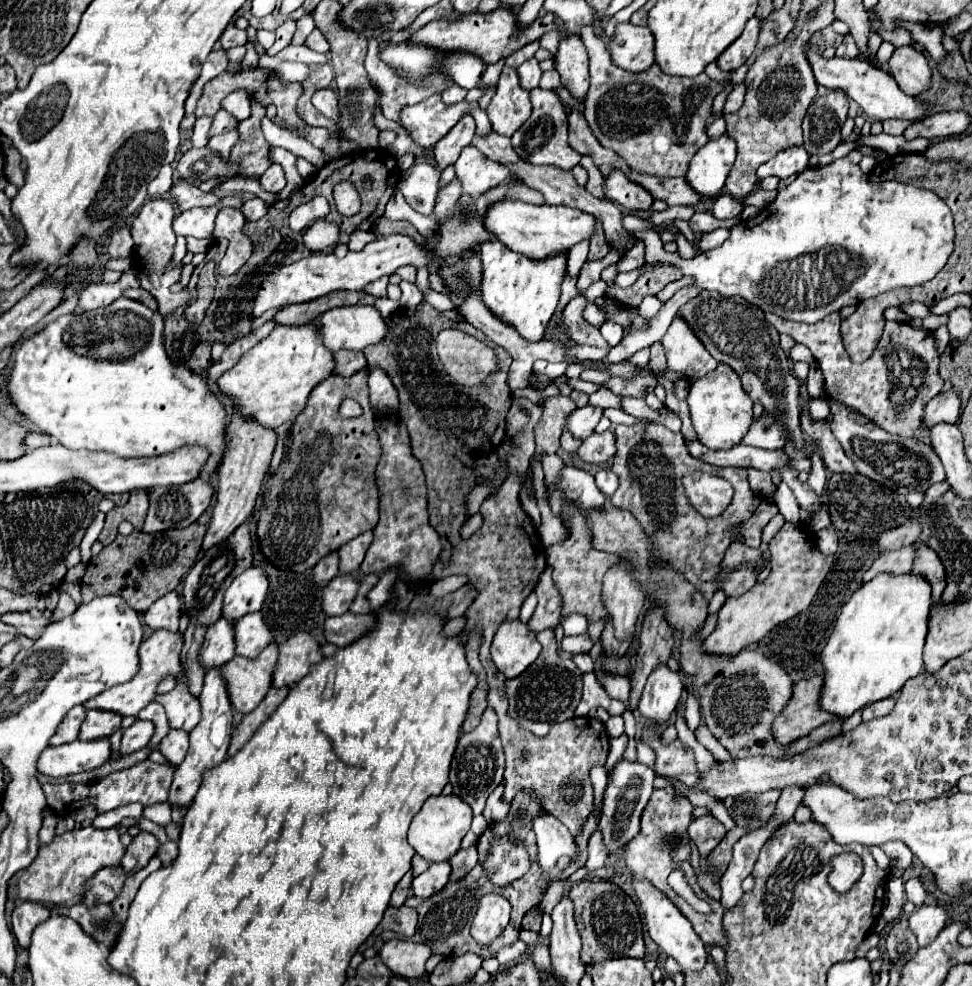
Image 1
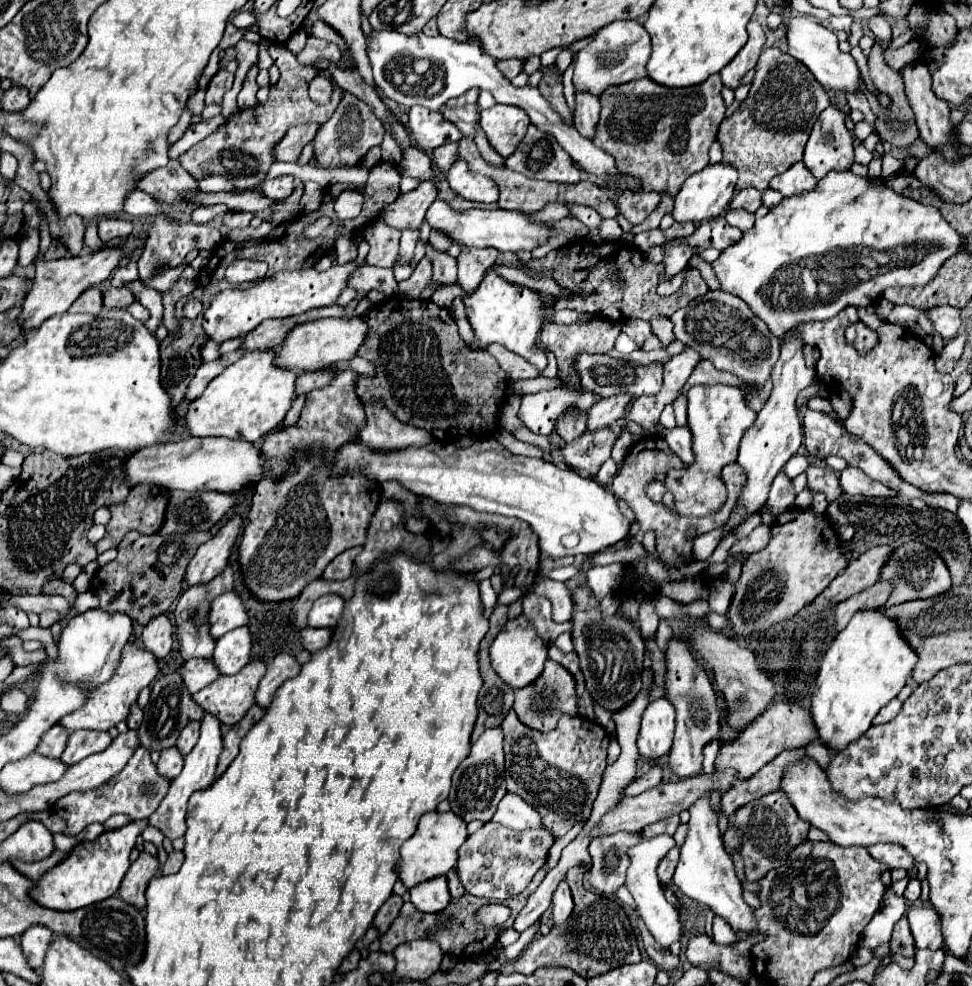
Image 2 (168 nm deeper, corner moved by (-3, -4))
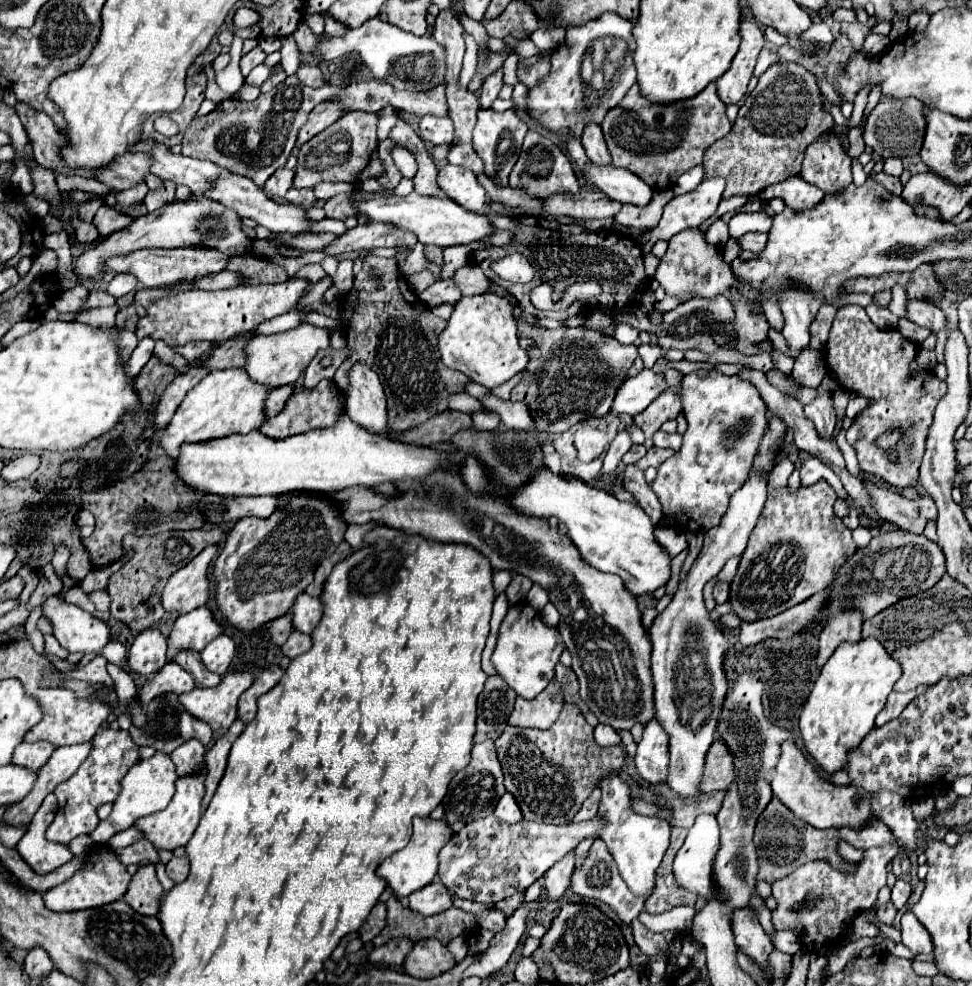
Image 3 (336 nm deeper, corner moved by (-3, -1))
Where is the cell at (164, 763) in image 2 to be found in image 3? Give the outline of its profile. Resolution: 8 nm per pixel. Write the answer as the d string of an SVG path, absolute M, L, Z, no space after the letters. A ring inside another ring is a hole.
M157 751L151 759L143 759L137 765L133 765L133 769L129 769L125 779L121 781L121 797L117 797L117 801L113 803L113 813L105 821L99 821L99 827L93 831L91 839L95 843L107 843L115 833L129 829L137 817L165 809L175 795L177 777L179 775L171 757L161 751Z

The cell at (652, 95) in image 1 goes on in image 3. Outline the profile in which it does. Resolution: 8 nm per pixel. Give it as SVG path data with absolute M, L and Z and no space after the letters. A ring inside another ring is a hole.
M715 83L691 99L669 105L651 103L643 97L639 85L633 85L621 103L607 111L601 127L613 165L633 171L655 191L661 191L671 189L685 171L699 165L707 147L725 137L731 123L725 115L725 103L715 91Z

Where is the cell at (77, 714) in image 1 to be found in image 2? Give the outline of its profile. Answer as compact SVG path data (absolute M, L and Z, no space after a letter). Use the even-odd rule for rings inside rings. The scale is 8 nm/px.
M55 724L53 728L49 728L49 732L45 732L45 736L41 736L41 744L37 744L37 754L59 758L61 752L65 750L67 738L69 738L69 732L59 724Z

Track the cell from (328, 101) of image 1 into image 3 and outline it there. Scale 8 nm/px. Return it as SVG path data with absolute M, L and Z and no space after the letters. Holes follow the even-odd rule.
M299 67L297 77L301 79L303 85L309 85L309 87L323 87L325 85L325 77L319 67Z

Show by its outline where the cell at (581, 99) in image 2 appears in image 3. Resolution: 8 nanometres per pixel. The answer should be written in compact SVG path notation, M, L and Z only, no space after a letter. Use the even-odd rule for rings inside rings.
M589 121L583 129L583 135L581 135L581 143L583 143L583 149L587 153L587 157L599 165L607 165L611 163L611 157L607 153L607 147L605 147L605 139L603 139L603 133L601 133L601 127L593 121Z

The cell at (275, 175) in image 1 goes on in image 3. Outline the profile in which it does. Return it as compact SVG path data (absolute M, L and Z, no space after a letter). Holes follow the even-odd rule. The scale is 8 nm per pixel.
M281 167L277 169L265 183L265 193L269 193L269 197L273 199L283 199L285 193L289 191L289 187L293 185L293 175L295 171L293 169L287 169L287 167Z

